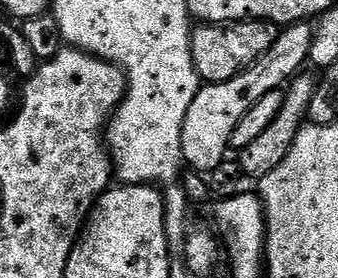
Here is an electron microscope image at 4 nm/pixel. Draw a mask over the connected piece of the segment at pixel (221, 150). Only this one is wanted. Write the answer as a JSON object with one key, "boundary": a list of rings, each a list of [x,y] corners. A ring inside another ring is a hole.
{"boundary":[[[309,23],[282,28],[277,34],[277,42],[247,71],[230,81],[202,84],[183,123],[182,155],[189,169],[198,169],[205,175],[226,160],[228,153],[225,152],[230,152],[231,135],[237,121],[243,119],[243,115],[247,115],[247,111],[251,111],[251,107],[255,107],[255,103],[259,103],[267,91],[282,88],[302,72],[301,64],[310,60],[313,30],[314,26]]]}

